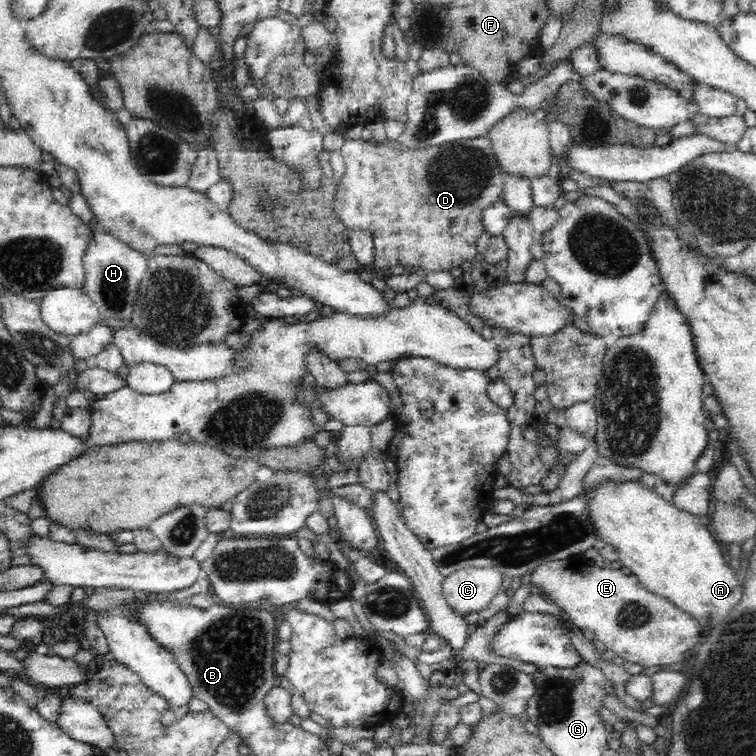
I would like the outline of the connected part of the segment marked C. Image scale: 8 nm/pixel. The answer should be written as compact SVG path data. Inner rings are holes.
M465 567L457 569L452 575L445 577L441 585L441 594L452 613L462 619L470 612L480 613L491 606L491 600L500 592L502 574L492 567Z

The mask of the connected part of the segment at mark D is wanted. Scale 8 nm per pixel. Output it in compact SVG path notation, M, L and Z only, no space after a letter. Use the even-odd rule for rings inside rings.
M488 136L446 142L422 150L398 149L396 140L376 145L374 141L346 139L340 149L345 172L336 190L334 209L352 230L370 229L374 235L374 266L416 266L425 272L449 272L474 261L476 242L484 231L484 210L501 199L503 170Z

